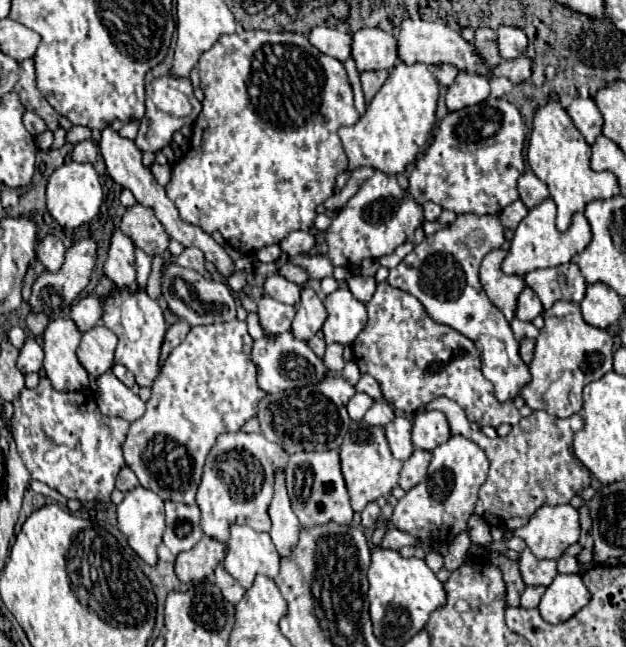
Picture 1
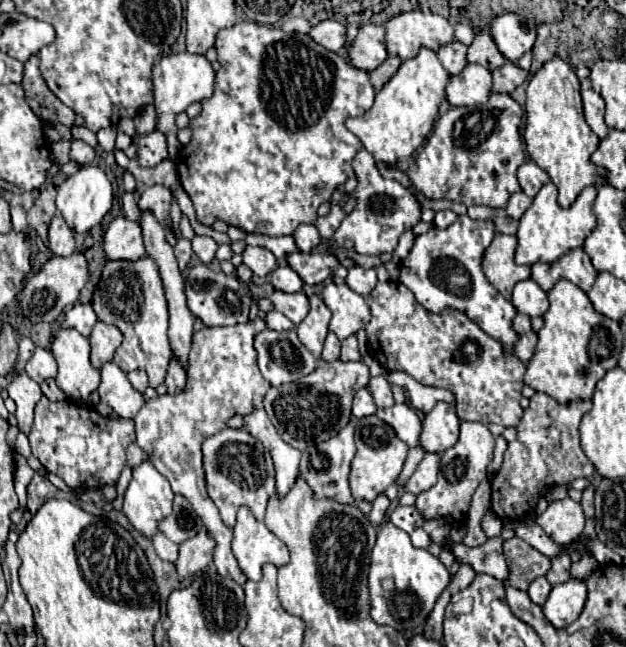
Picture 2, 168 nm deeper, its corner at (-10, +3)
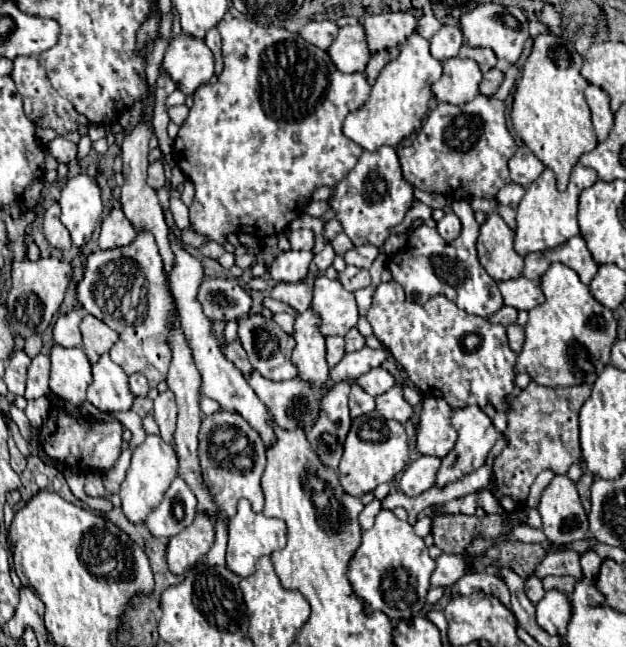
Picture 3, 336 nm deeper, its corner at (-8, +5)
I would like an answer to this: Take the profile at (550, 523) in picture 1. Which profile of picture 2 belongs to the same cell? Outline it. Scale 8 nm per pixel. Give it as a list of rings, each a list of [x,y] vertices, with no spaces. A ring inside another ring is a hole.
[[[565,497],[561,501],[551,501],[545,513],[537,515],[535,523],[541,525],[555,543],[569,545],[583,533],[585,515],[579,503],[575,503],[571,497]]]

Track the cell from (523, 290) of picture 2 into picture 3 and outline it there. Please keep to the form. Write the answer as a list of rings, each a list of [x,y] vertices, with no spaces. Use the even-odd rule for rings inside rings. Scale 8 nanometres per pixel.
[[[527,277],[507,279],[499,283],[499,291],[503,295],[503,303],[511,305],[515,309],[533,309],[545,301],[543,291],[535,281],[529,281]]]

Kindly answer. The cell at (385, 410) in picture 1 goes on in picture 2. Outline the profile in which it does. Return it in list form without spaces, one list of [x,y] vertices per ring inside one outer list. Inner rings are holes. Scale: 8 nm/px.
[[[373,377],[369,381],[369,387],[367,389],[373,393],[373,399],[375,399],[375,403],[377,403],[379,409],[385,409],[385,407],[395,405],[393,393],[391,393],[391,387],[389,387],[389,381],[385,377]]]

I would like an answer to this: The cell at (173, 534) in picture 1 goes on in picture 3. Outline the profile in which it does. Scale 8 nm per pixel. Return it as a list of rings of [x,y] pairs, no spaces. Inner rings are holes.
[[[175,477],[163,495],[163,501],[147,515],[145,525],[155,537],[173,537],[193,523],[197,515],[197,499],[189,485]]]

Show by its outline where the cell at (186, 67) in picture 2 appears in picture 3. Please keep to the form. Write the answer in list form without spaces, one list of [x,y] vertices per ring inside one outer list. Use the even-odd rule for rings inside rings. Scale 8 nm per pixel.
[[[181,33],[169,41],[163,67],[177,83],[181,83],[181,89],[187,95],[193,95],[197,87],[213,77],[215,59],[203,39]]]

